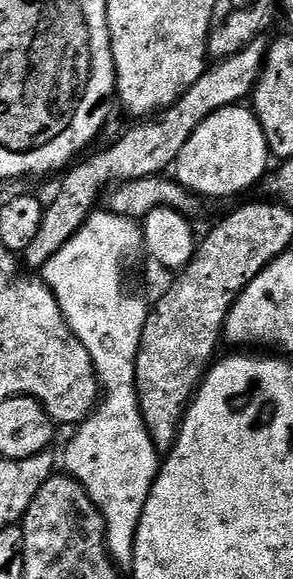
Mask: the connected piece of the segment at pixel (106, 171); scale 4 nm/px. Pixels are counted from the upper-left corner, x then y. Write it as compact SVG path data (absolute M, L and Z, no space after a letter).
M262 37L254 39L244 50L239 51L235 55L230 55L227 59L219 60L210 68L207 68L206 72L201 75L200 80L196 82L194 86L190 87L173 106L167 107L166 110L161 112L158 119L148 119L139 122L142 124L136 125L128 130L114 145L76 166L65 177L62 187L54 201L51 205L49 203L45 208L41 233L37 235L32 245L23 252L22 257L24 263L26 259L27 265L34 269L41 270L45 268L48 260L50 260L90 218L92 212L95 210L94 205L98 199L100 187L104 183L108 183L114 179L116 179L114 182L126 183L135 179L146 179L152 176L159 176L167 172L173 166L175 160L178 159L180 150L184 149L184 145L187 144L189 137L191 137L195 129L198 128L207 117L214 112L218 112L221 108L237 106L240 102L245 100L243 99L244 97L249 98L254 88L257 86L259 76L263 72L263 65L268 48L267 40L264 41L264 39L265 38Z

